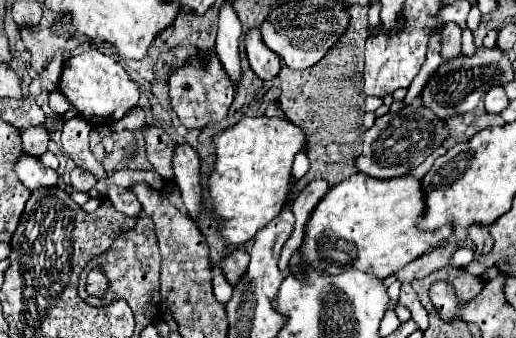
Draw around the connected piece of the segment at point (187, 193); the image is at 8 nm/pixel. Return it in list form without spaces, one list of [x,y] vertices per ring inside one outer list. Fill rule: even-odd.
[[[177,145],[175,157],[173,157],[173,169],[175,169],[175,183],[181,191],[185,209],[189,217],[195,221],[201,211],[201,175],[199,175],[199,155],[191,145]]]

